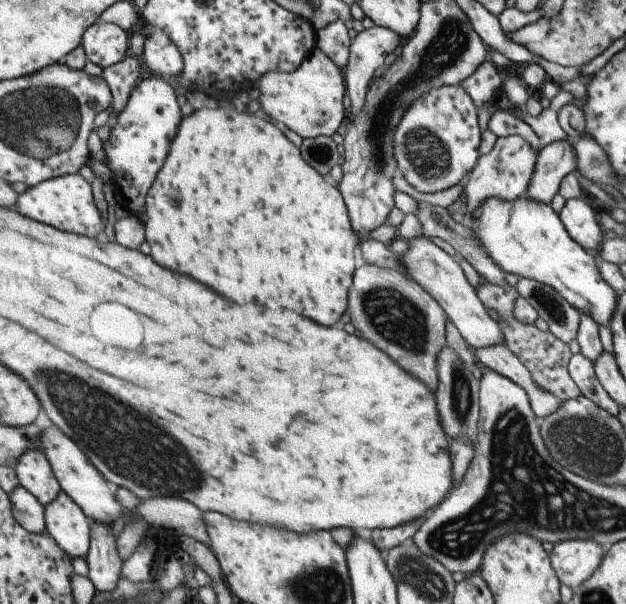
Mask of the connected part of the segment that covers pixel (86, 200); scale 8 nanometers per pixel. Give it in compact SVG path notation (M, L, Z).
M78 172L44 180L29 187L16 200L19 214L23 214L31 220L49 224L57 230L95 237L99 231L103 230L106 223L95 206L90 184Z

